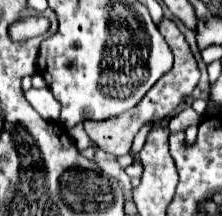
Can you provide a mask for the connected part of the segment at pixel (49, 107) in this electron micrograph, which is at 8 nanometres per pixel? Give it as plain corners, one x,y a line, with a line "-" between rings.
31,88
31,90
27,90
23,96
25,96
25,98
29,100
29,104
41,114
41,118
53,120
53,122
59,118
61,104
51,96
51,92
49,92
47,88
43,88
43,90

